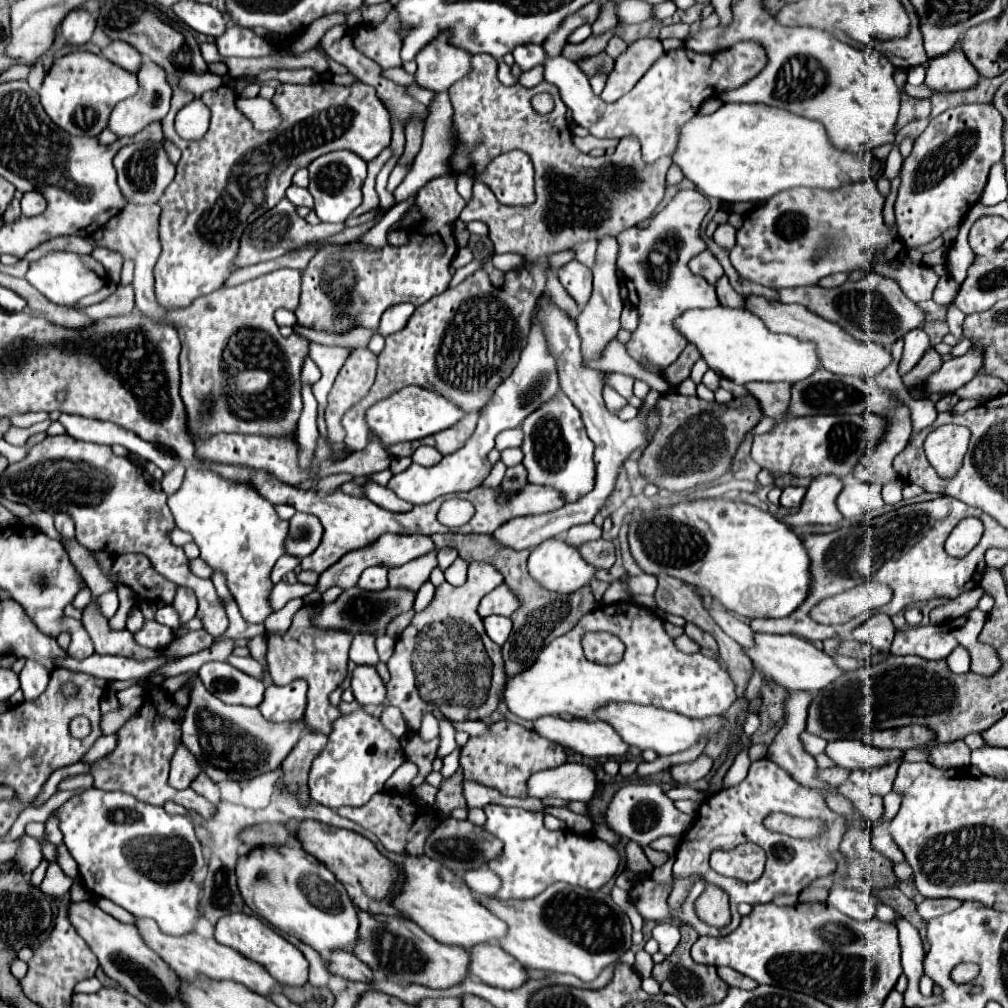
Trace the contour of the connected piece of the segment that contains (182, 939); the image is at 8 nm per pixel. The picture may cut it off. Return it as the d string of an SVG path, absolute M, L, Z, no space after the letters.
M136 918L136 928L138 934L142 936L142 940L180 976L186 980L194 980L198 974L206 974L212 980L234 980L244 984L246 988L250 988L256 994L268 996L272 992L272 988L278 984L260 964L244 958L240 952L236 952L230 946L218 944L214 938L204 938L196 932L184 934L184 936L168 936L164 932L160 932L160 928L156 926L156 922L152 922L150 918Z

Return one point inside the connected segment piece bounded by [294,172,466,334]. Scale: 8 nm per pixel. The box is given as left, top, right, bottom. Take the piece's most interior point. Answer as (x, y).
(351, 285)

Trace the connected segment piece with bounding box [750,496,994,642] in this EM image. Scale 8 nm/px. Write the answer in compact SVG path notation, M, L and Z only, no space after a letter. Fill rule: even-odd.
M944 496L932 502L902 506L898 510L886 512L868 522L860 522L850 528L840 528L828 534L804 534L800 536L800 540L806 546L806 552L810 556L810 578L812 578L806 600L790 616L754 618L750 628L754 632L766 632L766 634L794 634L810 642L826 640L826 638L840 638L842 632L854 630L858 624L866 622L872 616L872 612L864 612L856 616L854 620L850 620L848 624L840 624L840 626L818 624L808 616L808 612L812 610L814 604L818 604L826 596L846 592L854 588L860 580L870 580L870 582L874 580L892 588L892 600L886 606L878 608L878 612L884 612L888 616L894 616L896 612L900 612L912 602L930 600L934 596L954 598L980 584L984 552L990 546L994 546L990 522L992 518L988 514L982 514L982 510ZM966 516L974 516L982 520L984 534L982 534L982 540L976 544L976 548L968 556L952 558L944 552L944 540L948 532Z

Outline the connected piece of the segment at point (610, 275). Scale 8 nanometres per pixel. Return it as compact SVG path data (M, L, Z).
M604 236L598 240L598 250L596 250L596 262L594 262L594 292L590 302L584 306L582 314L576 318L578 324L578 334L582 340L582 358L586 362L602 358L604 348L608 346L610 340L616 338L616 332L620 330L620 312L622 312L622 300L620 300L620 286L618 286L618 276L616 276L616 258L618 258L618 242L614 236Z

